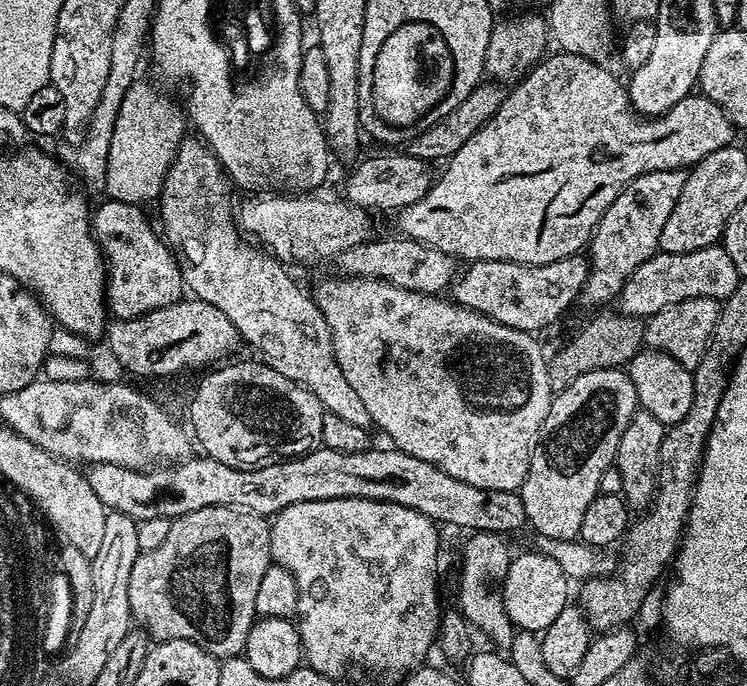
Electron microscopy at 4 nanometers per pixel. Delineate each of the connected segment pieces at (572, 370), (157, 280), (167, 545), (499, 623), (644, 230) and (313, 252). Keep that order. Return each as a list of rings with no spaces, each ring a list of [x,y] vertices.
[[[619,310],[596,316],[585,328],[574,333],[548,360],[548,373],[553,393],[561,392],[574,378],[590,370],[624,368],[641,351],[644,344],[644,320],[625,316]]]
[[[107,198],[101,199],[101,204],[95,205],[94,211],[91,213],[92,231],[96,237],[96,242],[100,246],[100,251],[103,252],[106,261],[106,307],[115,319],[129,320],[130,318],[138,318],[147,312],[154,310],[162,310],[162,306],[170,306],[176,304],[185,295],[186,289],[184,286],[184,276],[180,273],[180,263],[176,261],[176,253],[172,251],[171,247],[162,239],[158,233],[152,229],[152,224],[148,221],[148,216],[144,213],[145,209],[138,204],[131,204],[130,202],[118,202],[117,200],[109,200]]]
[[[206,506],[172,520],[170,534],[158,550],[141,552],[130,570],[130,610],[133,621],[147,632],[153,641],[189,640],[200,644],[217,660],[223,662],[239,656],[246,638],[258,617],[254,602],[262,574],[273,563],[270,550],[270,524],[255,512],[226,506]]]
[[[472,532],[469,537],[469,540],[464,544],[464,553],[458,556],[458,562],[460,558],[460,601],[458,601],[460,613],[465,616],[479,635],[481,632],[482,635],[489,636],[497,644],[493,644],[497,649],[511,649],[512,639],[516,637],[517,629],[513,627],[510,618],[507,617],[507,612],[503,608],[501,593],[495,587],[492,589],[492,580],[500,582],[504,579],[507,568],[514,557],[514,549],[512,550],[511,546],[508,545],[509,537],[503,532]]]
[[[678,168],[643,172],[620,191],[618,198],[614,198],[586,249],[589,265],[582,300],[588,304],[615,301],[630,274],[634,274],[642,262],[660,251],[662,226],[666,226],[666,218],[670,218],[670,210],[674,210],[674,202],[678,194],[682,194],[682,186],[687,177],[688,172]]]
[[[268,194],[265,200],[248,200],[238,208],[238,227],[241,233],[255,240],[271,252],[277,260],[297,260],[308,264],[311,260],[339,257],[350,246],[358,246],[373,235],[369,209],[348,203],[347,199],[319,200],[316,194]]]

